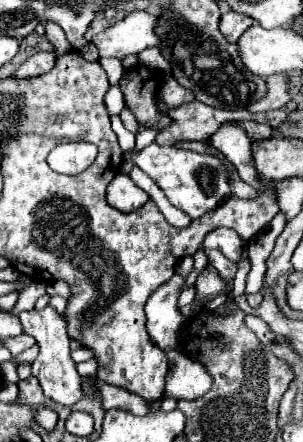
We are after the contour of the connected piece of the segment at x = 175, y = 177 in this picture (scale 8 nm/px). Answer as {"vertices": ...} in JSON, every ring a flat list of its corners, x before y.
{"vertices":[[154,142,142,148,140,152,132,148,130,152,124,154,124,160,144,170,156,182,156,186,166,194,170,204,184,210,192,220,218,208,224,200,228,200,228,196,232,196,228,188,228,172,214,156,204,156,174,146,160,146]]}

